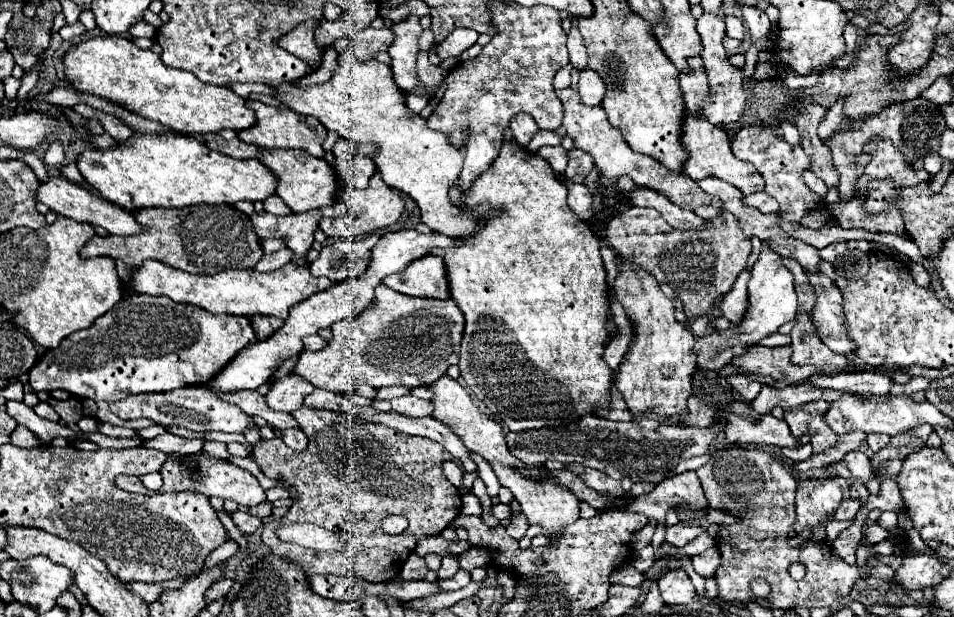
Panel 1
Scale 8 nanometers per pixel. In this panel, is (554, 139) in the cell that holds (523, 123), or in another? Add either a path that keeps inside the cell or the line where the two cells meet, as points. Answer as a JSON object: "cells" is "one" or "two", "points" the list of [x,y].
{"cells":"two","points":[[526,149],[530,141],[535,136],[535,134],[540,130]]}

